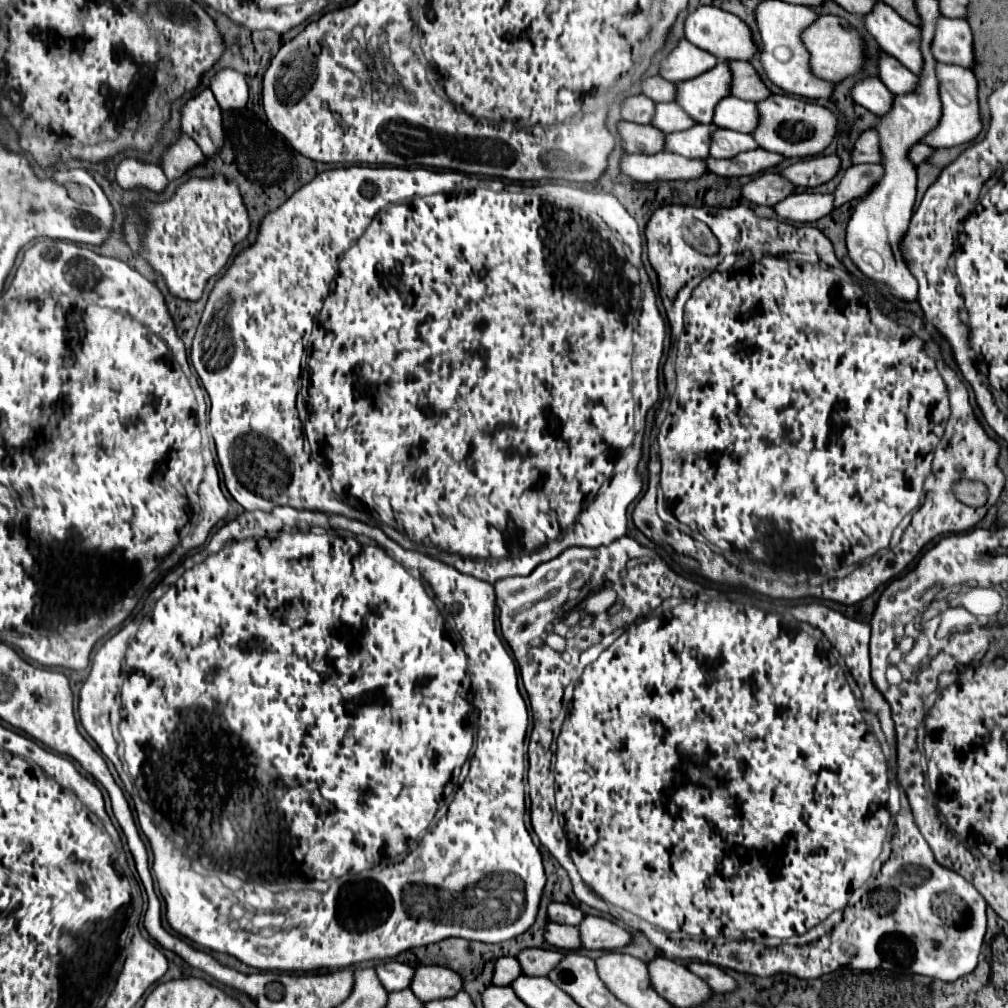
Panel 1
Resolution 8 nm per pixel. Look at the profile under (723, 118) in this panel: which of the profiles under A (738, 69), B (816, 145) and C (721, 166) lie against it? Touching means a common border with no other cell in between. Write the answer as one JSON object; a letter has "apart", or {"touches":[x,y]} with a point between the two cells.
{"A":{"touches":[743,99]},"B":{"touches":[757,119]},"C":"apart"}

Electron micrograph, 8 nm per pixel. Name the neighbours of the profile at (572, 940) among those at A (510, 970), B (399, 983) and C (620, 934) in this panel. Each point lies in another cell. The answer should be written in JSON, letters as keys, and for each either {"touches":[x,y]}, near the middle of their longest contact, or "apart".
{"A":"apart","B":"apart","C":{"touches":[580,936]}}

